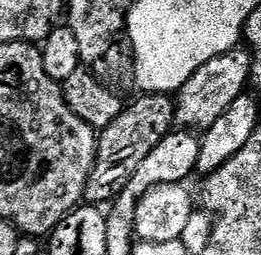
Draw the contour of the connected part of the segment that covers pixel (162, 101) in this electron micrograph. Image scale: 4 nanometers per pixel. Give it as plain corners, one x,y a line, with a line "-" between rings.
150,93
138,96
138,98
138,101
133,101
130,105
128,102
122,108
119,119
115,119
115,123
111,123
111,127
100,130
97,138
95,167
91,171
85,188
85,201
92,203
94,206
104,206
104,201
106,203
116,201
117,196
127,187
127,183
131,183
131,175
135,175
139,163
143,163
143,159
147,159
147,154
159,144
159,139
163,139
167,134
174,132
177,119
177,103
170,94

